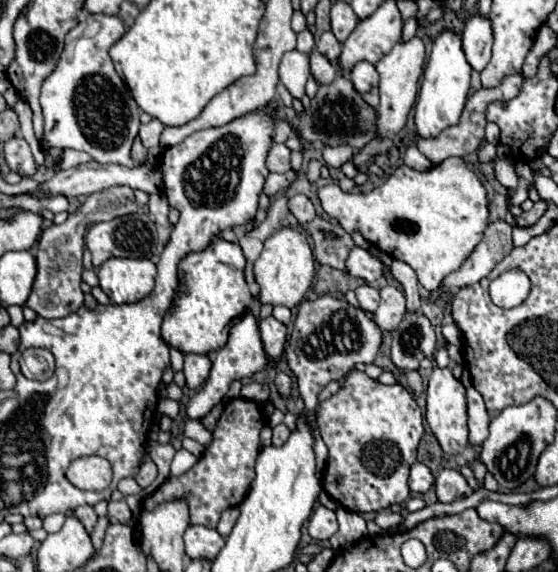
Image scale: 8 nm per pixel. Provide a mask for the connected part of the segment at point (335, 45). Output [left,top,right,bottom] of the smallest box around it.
[315,31,341,59]

